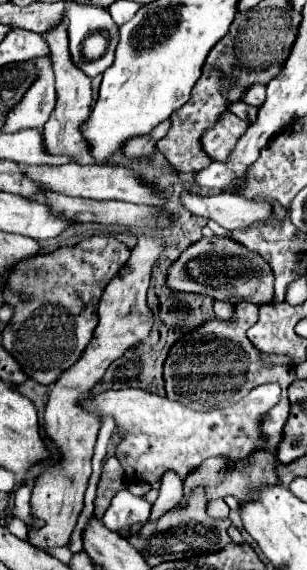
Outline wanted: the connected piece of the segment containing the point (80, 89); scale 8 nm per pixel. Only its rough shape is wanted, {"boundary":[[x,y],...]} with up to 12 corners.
{"boundary":[[67,22],[45,32],[57,106],[43,136],[49,152],[93,164],[81,126],[91,78],[69,54]]}

